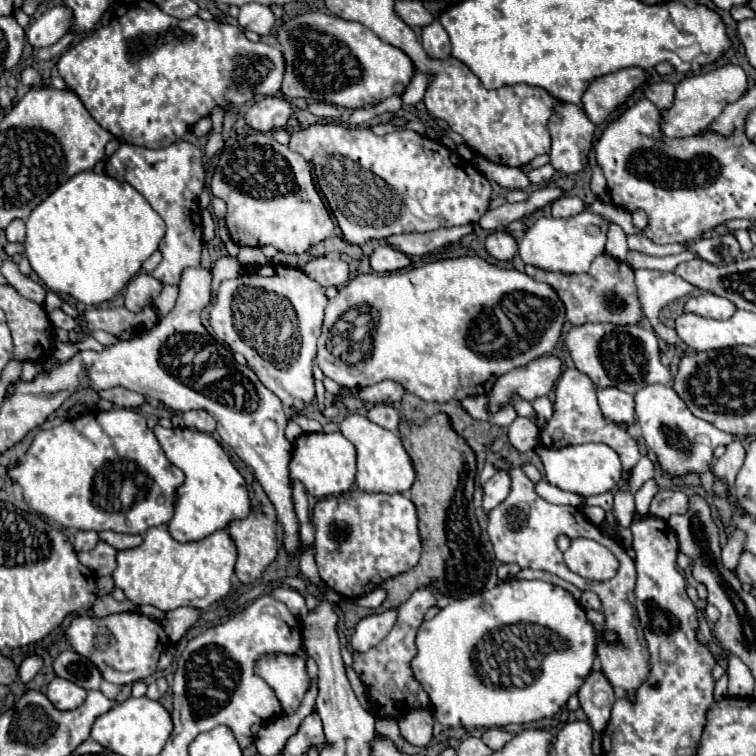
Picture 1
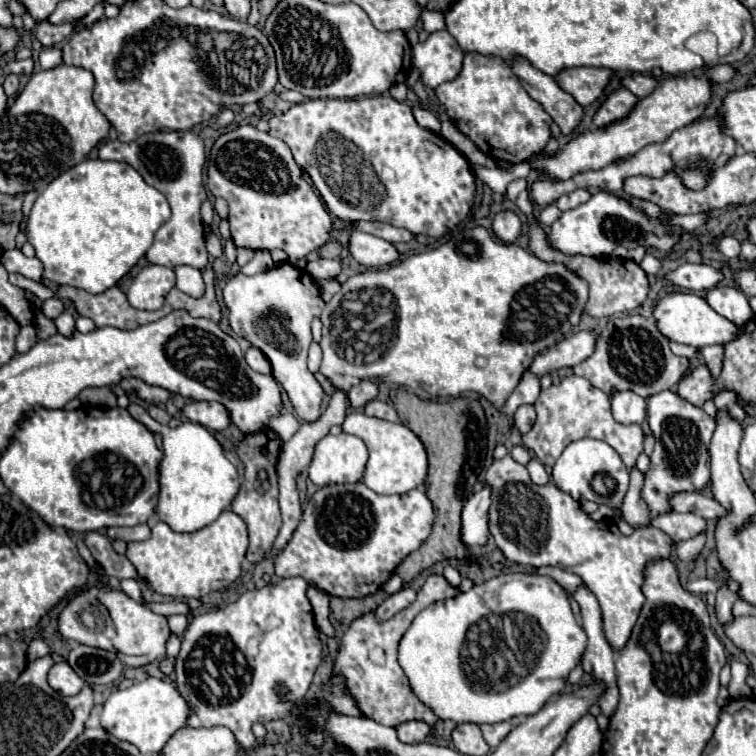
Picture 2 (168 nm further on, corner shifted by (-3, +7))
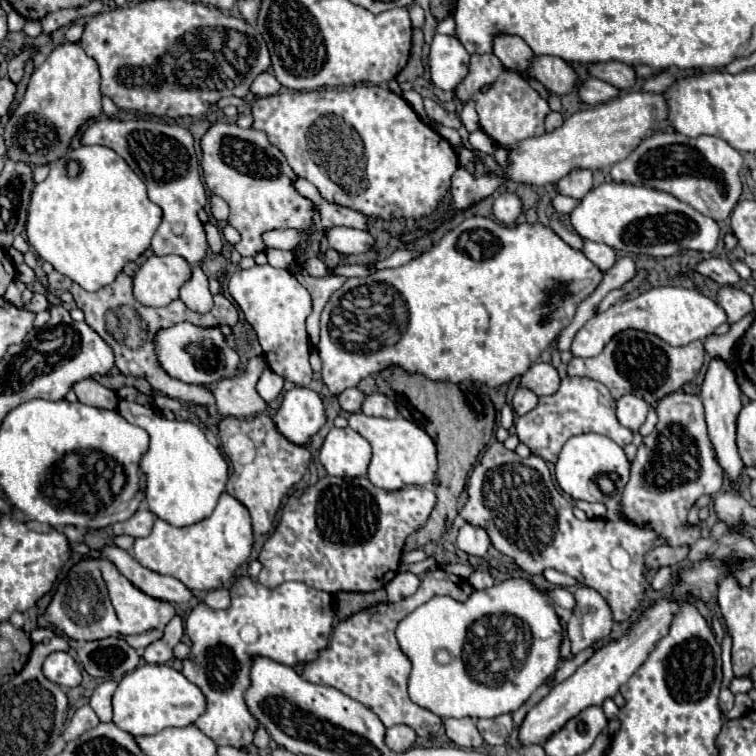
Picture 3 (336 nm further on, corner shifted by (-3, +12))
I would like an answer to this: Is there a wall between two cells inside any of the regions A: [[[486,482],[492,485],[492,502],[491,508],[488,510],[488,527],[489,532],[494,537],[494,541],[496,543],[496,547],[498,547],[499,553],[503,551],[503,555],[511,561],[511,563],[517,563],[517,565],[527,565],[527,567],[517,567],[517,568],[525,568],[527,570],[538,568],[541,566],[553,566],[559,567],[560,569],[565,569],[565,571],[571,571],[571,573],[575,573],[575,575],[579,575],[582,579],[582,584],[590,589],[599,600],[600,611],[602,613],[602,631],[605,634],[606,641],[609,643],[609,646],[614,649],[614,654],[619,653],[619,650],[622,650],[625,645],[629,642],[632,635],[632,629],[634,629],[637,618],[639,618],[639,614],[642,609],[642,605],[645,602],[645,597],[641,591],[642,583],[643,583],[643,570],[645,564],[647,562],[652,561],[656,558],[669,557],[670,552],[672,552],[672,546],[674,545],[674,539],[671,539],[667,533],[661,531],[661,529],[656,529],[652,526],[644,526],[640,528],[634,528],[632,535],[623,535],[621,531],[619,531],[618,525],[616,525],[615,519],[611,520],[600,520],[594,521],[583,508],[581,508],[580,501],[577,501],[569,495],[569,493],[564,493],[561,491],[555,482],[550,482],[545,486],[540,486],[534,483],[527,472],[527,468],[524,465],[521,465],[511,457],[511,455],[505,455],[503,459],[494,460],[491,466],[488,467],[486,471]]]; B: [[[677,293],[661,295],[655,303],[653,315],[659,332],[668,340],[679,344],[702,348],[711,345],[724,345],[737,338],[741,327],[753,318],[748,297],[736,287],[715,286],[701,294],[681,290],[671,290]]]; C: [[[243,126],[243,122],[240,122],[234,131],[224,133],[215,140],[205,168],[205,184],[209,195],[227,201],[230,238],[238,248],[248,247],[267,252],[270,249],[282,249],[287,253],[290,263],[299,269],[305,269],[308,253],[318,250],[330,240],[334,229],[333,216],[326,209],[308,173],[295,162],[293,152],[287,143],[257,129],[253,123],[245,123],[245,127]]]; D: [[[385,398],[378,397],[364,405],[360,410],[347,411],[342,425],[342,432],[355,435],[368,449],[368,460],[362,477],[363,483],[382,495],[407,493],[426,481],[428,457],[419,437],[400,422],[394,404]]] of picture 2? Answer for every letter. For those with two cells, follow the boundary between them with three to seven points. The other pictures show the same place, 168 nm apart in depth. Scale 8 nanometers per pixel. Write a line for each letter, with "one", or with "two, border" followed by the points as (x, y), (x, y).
A: one
B: two, border (703, 294), (704, 300), (712, 308), (740, 327)
C: one
D: two, border (360, 409), (371, 416), (399, 422)

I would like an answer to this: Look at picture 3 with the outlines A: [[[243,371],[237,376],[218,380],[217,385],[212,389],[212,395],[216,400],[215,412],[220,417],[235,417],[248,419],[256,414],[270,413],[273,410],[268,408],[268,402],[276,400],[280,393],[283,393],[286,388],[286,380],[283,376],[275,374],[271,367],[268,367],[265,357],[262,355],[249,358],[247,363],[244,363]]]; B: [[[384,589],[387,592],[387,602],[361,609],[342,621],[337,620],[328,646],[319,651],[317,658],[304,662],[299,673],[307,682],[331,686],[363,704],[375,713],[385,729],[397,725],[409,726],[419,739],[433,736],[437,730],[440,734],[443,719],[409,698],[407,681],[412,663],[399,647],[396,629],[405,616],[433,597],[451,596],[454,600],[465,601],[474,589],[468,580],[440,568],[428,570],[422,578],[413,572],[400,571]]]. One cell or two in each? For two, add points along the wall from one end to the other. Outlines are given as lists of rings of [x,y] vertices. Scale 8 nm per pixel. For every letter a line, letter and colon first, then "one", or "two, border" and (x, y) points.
A: two, border (267, 366), (256, 381), (255, 389), (268, 401)
B: two, border (421, 578), (418, 587), (410, 595), (399, 601), (387, 601)

